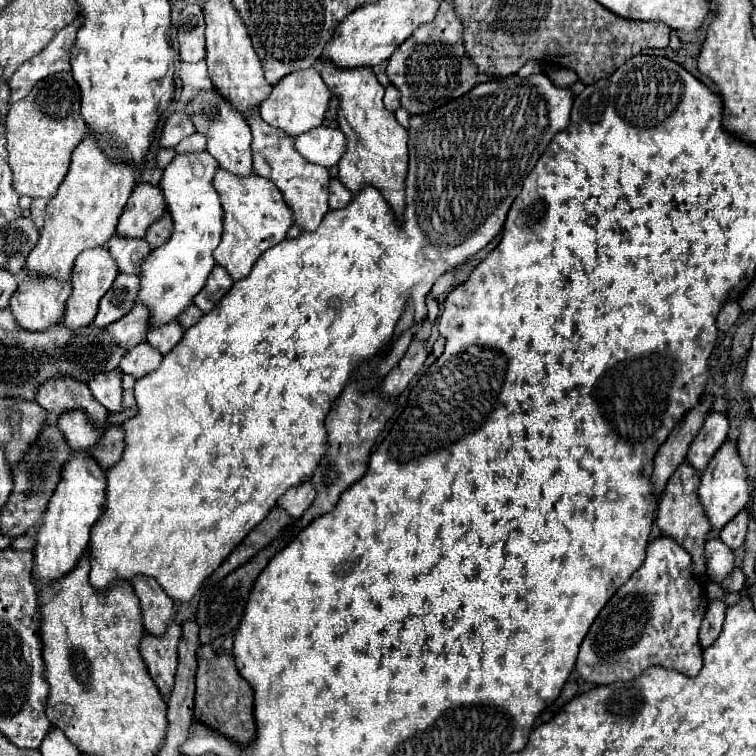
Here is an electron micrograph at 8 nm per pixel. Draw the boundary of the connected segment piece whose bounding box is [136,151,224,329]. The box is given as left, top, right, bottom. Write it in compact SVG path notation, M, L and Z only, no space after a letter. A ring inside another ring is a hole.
M208 151L176 155L170 167L166 165L164 169L160 187L174 219L174 233L166 245L154 249L144 261L140 275L142 289L136 299L150 309L150 329L174 321L178 313L182 313L192 303L194 295L204 287L210 271L216 265L212 251L220 243L224 221L224 209L218 201L218 191L212 185L214 173L218 169L218 161L210 157Z

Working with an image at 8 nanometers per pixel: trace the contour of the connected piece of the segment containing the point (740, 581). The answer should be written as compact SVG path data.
M736 567L734 573L730 573L730 577L726 577L726 581L722 581L722 587L726 591L740 591L744 587L744 571L742 567Z

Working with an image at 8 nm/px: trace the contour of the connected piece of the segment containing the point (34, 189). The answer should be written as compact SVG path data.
M56 73L40 81L24 99L10 105L6 117L8 161L14 171L14 189L28 197L54 197L68 173L72 151L86 133L88 125L80 115L80 89L72 73Z

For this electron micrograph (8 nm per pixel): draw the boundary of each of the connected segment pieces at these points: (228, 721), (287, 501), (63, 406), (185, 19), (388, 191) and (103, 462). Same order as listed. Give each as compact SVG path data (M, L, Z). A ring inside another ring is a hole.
M212 645L198 649L198 671L196 671L196 707L194 719L212 731L228 737L238 745L250 745L256 737L254 721L254 695L252 687L238 673L232 655L216 655Z
M308 479L302 481L302 485L288 489L284 497L278 499L278 507L288 511L294 519L298 519L312 505L312 501L314 501L314 483Z
M52 377L38 387L36 403L44 407L50 415L62 415L66 411L80 409L90 421L98 425L108 425L108 411L90 393L84 381L74 381L72 377Z
M192 3L180 11L176 23L176 39L180 45L180 59L196 63L206 57L204 49L204 15L200 5Z
M324 63L320 67L322 79L328 89L340 99L338 123L346 133L348 149L338 163L338 179L346 185L346 189L356 195L364 187L372 185L382 193L382 197L390 203L392 211L402 221L406 209L406 171L408 171L408 131L396 121L394 113L390 113L382 105L384 87L378 83L372 69L340 69Z
M110 425L106 429L106 433L100 437L100 441L88 451L102 469L108 469L112 467L114 463L120 461L122 457L122 431L118 429L118 425Z

